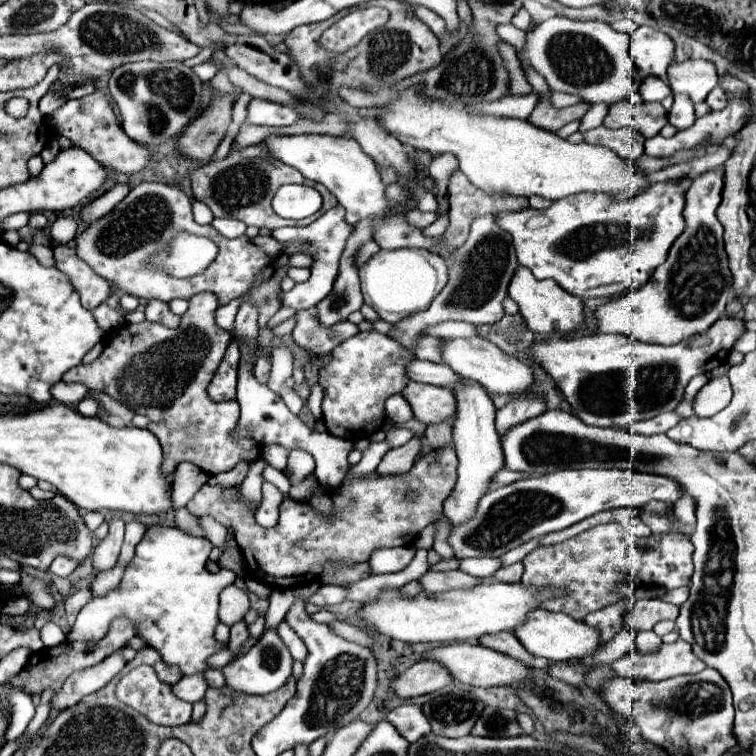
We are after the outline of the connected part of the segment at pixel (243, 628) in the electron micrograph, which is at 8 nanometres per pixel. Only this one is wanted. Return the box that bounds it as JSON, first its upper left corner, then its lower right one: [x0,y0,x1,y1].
[229,621,249,651]

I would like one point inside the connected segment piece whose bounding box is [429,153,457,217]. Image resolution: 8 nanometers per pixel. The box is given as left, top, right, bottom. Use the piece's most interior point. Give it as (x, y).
(442, 167)

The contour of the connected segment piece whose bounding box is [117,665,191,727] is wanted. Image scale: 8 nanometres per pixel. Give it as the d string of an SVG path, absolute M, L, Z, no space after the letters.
M149 665L135 667L127 675L123 675L121 681L117 683L117 697L125 705L137 709L141 715L145 715L155 725L171 725L171 727L173 725L185 725L191 717L191 703L185 703L185 701L177 699L171 691L171 685L159 681L157 673Z

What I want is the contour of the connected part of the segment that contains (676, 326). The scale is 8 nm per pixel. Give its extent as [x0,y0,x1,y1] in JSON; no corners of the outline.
[595,169,733,345]

